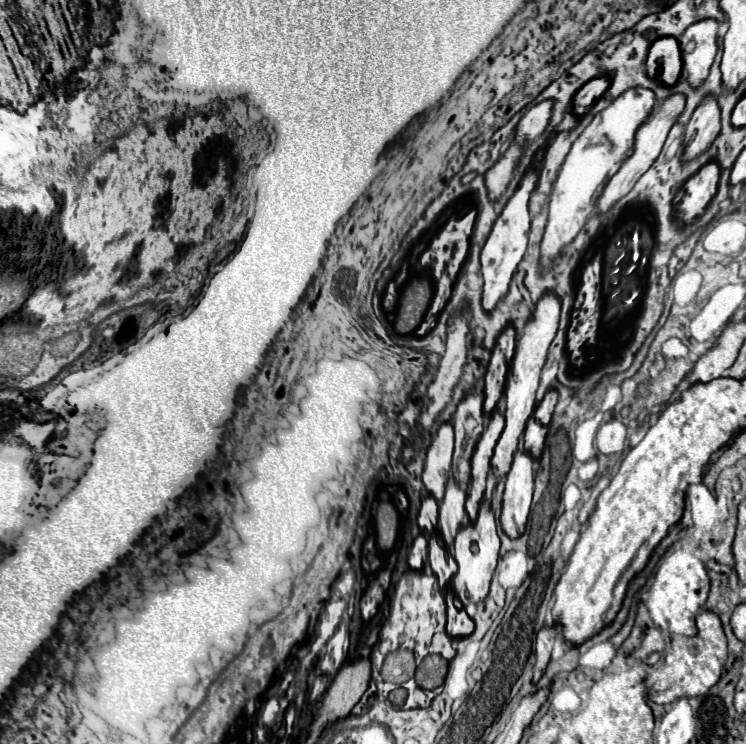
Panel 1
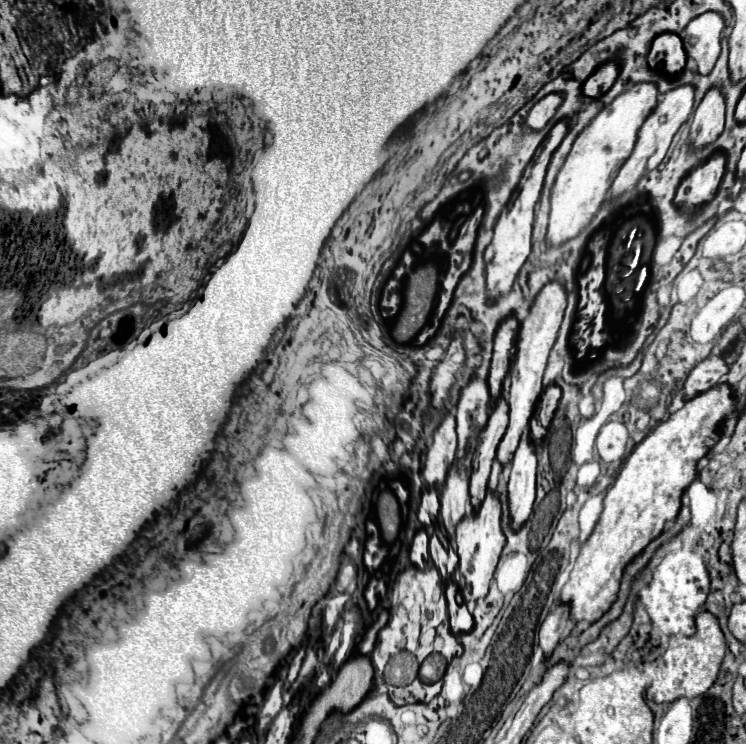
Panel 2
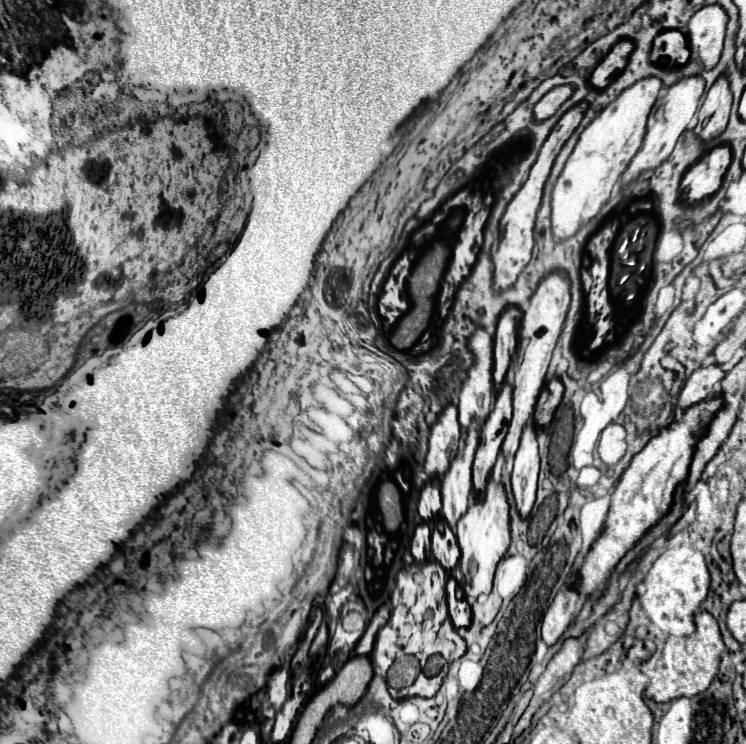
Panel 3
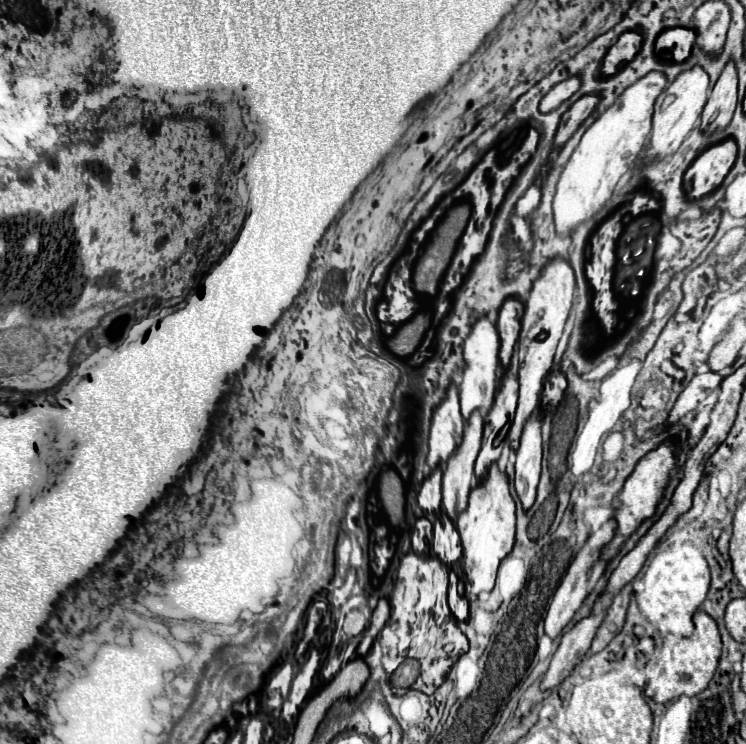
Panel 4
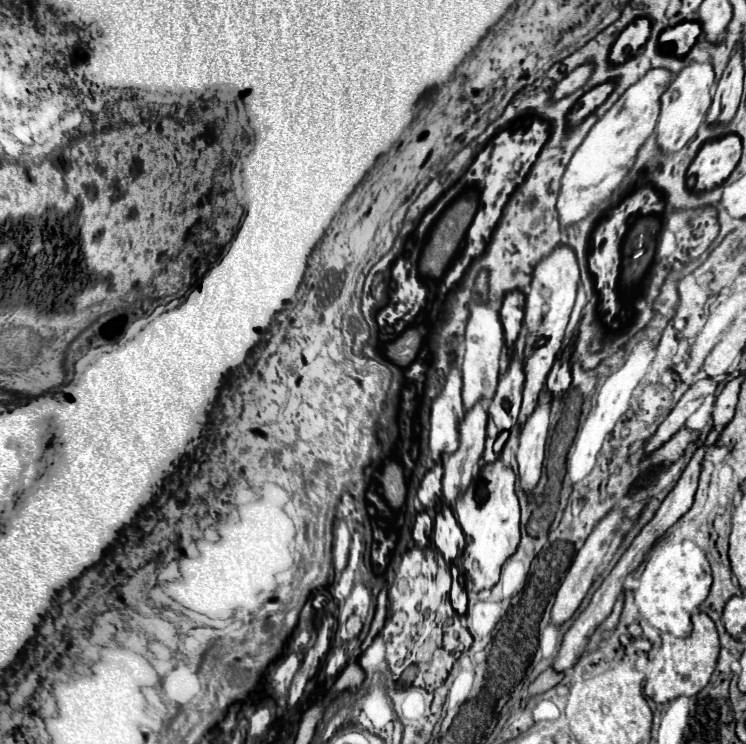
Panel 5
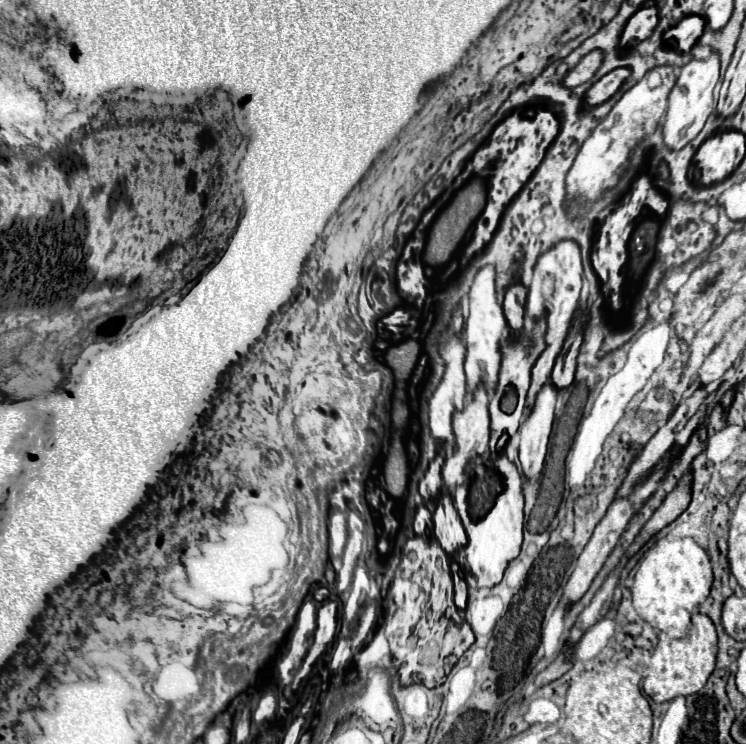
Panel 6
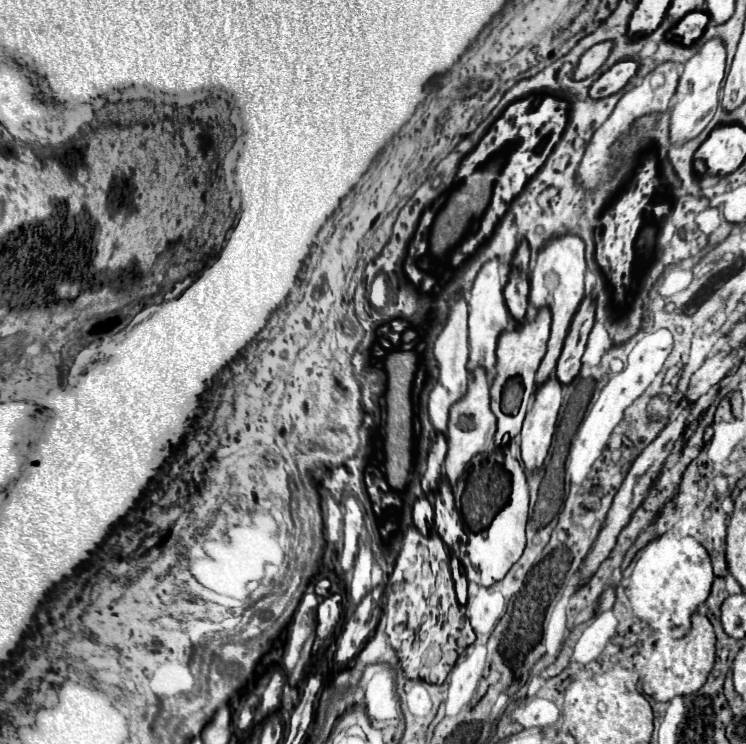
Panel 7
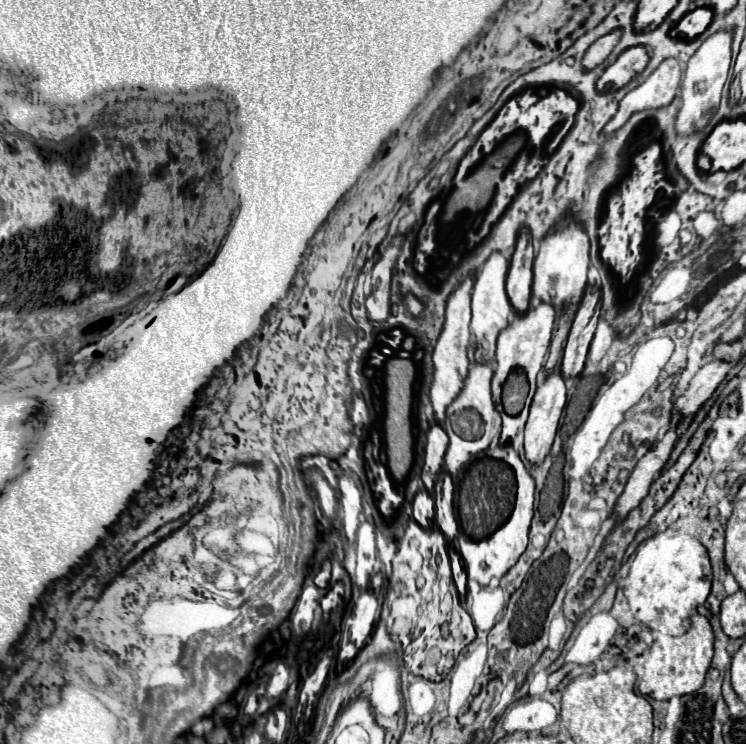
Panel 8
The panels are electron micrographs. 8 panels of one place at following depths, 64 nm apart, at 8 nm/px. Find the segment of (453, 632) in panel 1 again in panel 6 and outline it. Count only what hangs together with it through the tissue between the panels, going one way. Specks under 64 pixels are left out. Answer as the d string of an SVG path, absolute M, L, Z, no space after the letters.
M452 561L450 569L454 584L454 604L456 604L456 608L464 610L464 608L467 607L468 602L467 584L462 580L462 576L459 575L460 566L457 562Z

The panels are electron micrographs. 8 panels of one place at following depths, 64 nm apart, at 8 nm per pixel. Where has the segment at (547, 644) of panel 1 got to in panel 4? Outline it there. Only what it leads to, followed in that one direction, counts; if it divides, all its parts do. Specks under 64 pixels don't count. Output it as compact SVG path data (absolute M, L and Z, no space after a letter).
M610 518L606 524L602 524L602 528L600 528L598 532L594 532L594 534L588 538L588 542L584 544L584 548L578 552L578 556L576 556L576 558L574 558L574 562L570 564L570 568L568 568L568 572L566 572L564 580L560 582L560 586L558 586L558 590L556 590L554 598L552 598L552 604L550 604L550 608L548 608L546 620L544 620L544 632L546 632L546 636L550 636L552 640L554 640L556 636L560 636L560 634L562 634L564 626L566 626L566 624L574 618L576 610L582 606L584 598L588 596L588 580L590 580L592 566L596 564L596 560L598 560L598 556L600 556L602 546L604 546L606 542L610 542L610 540L612 540L612 536L614 536L614 528L616 528L616 522L614 522L612 518Z

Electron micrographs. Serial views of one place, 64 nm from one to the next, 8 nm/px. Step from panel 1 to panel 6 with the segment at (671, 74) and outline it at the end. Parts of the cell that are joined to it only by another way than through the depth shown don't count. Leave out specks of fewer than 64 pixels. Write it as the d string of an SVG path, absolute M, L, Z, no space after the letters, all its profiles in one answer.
M688 16L680 20L676 26L672 26L670 30L666 30L662 40L664 40L664 46L668 46L670 50L690 52L690 48L700 38L702 30L704 30L704 20L700 16Z

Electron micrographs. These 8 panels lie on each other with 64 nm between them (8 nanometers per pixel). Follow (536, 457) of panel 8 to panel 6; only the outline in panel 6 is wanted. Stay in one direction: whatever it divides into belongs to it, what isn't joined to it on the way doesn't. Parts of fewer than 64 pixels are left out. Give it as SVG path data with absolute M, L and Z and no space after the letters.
M546 382L536 396L536 404L530 416L520 426L520 464L526 480L538 480L542 474L554 422L556 396L556 388Z

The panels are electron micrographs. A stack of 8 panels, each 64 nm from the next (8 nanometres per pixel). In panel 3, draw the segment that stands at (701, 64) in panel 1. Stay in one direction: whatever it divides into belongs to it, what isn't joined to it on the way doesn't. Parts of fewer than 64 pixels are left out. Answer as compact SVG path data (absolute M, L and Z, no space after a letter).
M704 6L688 22L688 48L702 60L704 70L710 70L718 64L726 34L728 14L720 6Z

